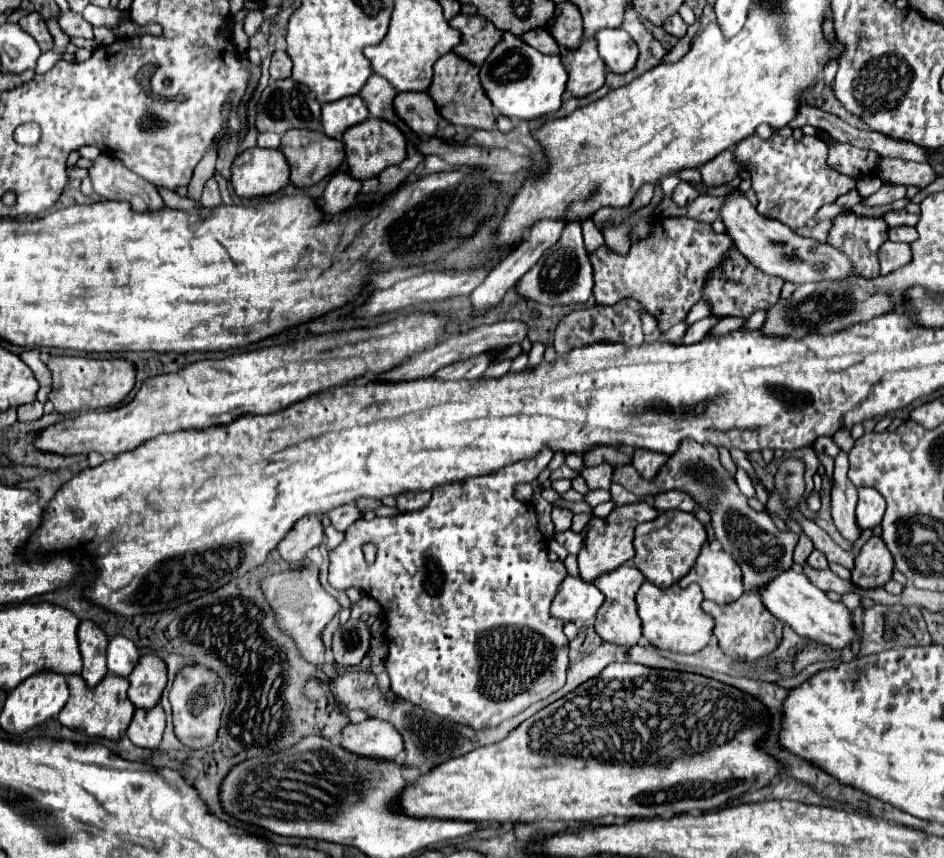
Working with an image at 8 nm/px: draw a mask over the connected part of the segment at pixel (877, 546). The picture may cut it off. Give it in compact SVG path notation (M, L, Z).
M871 537L861 553L855 557L855 567L851 581L859 589L877 589L883 587L893 573L893 557L881 537Z

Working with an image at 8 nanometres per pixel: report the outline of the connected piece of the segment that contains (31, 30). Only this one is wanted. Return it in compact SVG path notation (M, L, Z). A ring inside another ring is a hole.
M31 11L29 15L25 15L19 21L19 25L39 43L41 51L51 51L53 49L53 37L51 37L51 33L49 33L43 17L37 11Z

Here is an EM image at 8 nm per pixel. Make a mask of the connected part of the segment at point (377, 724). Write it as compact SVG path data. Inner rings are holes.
M365 719L357 725L345 725L341 735L341 747L359 757L393 761L403 751L401 737L381 719Z

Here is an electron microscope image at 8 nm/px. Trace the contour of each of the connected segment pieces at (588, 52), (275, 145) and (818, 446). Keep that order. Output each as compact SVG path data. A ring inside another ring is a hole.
M583 39L581 47L575 51L561 49L561 61L569 75L567 91L573 97L587 97L603 87L607 69L599 57L595 39Z
M259 133L257 145L265 147L265 149L279 149L279 141L281 141L281 137L277 133Z
M832 436L819 437L813 444L813 447L816 451L825 453L826 455L829 455L833 458L835 458L840 452L840 449L834 442Z

